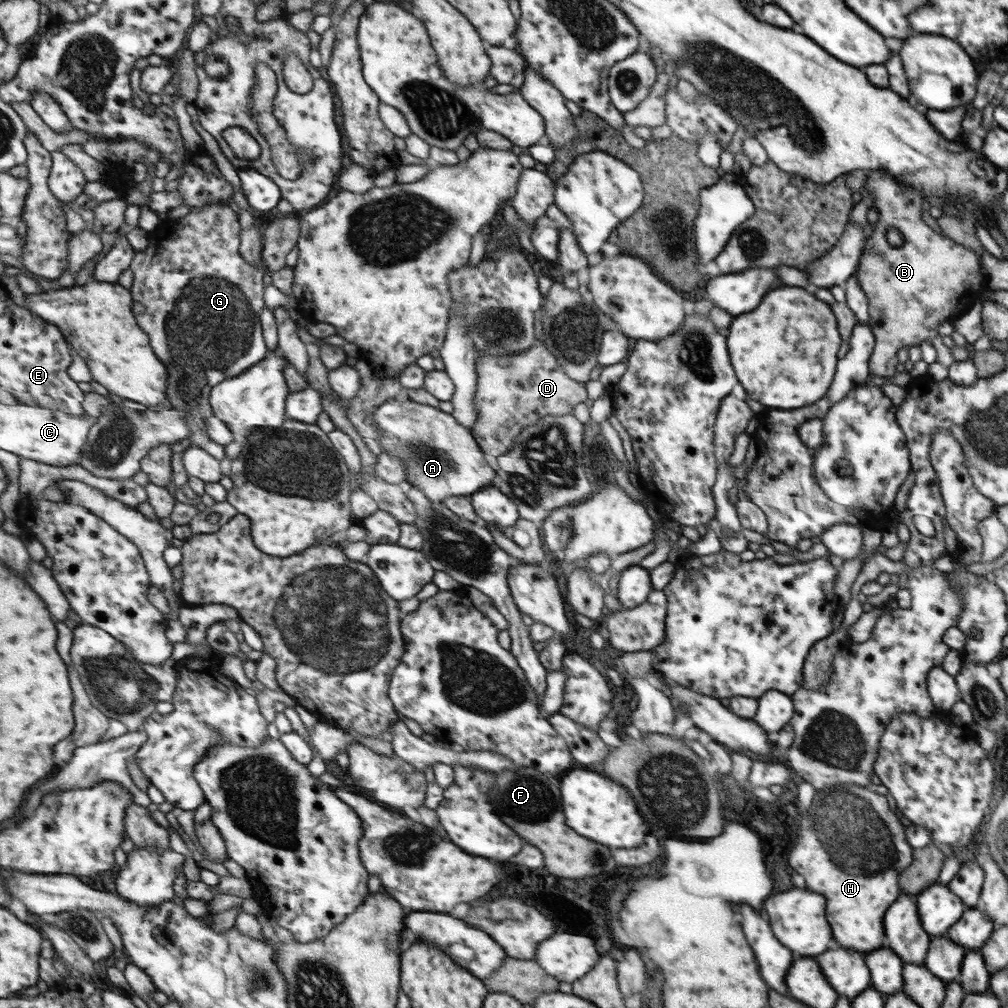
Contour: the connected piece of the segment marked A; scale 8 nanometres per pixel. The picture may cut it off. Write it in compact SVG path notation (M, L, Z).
M391 399L376 410L376 423L380 428L380 440L377 441L382 448L381 452L401 458L408 472L406 485L420 488L433 502L444 502L450 496L471 496L487 486L492 486L491 482L497 478L494 460L485 455L472 431L452 413L419 404L411 399Z

